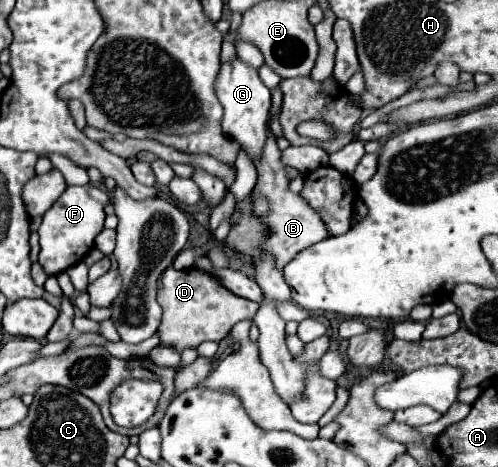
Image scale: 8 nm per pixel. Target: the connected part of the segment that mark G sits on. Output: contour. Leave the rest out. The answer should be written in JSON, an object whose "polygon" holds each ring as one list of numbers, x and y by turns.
{"polygon":[[238,56,230,62,224,62,218,74,216,82,216,94,224,106,224,120,222,120,222,130,226,136,238,140,242,148,246,150,250,162,256,166,262,158,262,150,268,138,268,116,270,116,270,90,262,84,258,76,258,68,250,68,244,64]]}

